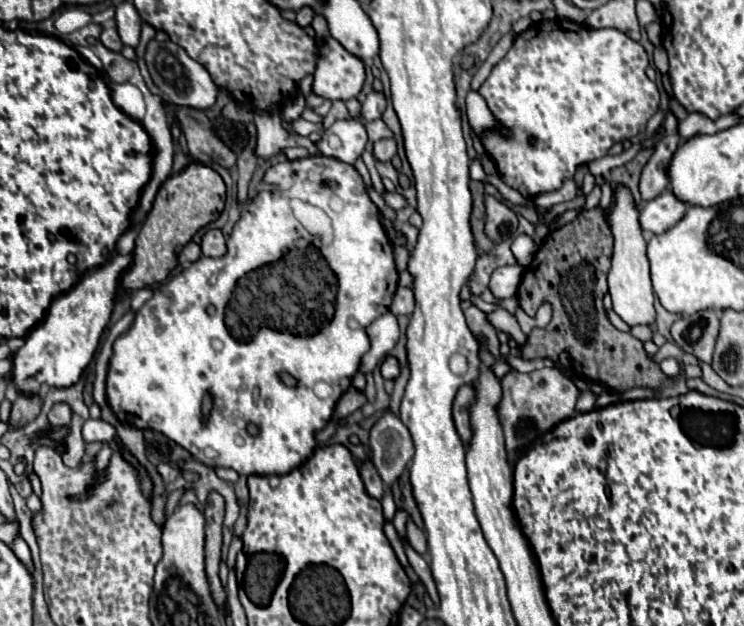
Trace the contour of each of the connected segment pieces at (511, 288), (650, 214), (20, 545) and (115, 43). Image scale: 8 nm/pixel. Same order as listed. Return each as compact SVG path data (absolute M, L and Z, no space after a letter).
M508 265L508 267L498 267L494 269L490 277L490 291L498 301L504 301L508 297L514 297L518 291L518 283L522 277L524 267L520 265Z
M672 191L660 193L656 199L646 201L640 211L640 225L644 231L664 233L674 227L686 213L686 203L680 201Z
M18 537L10 547L12 547L12 551L16 551L16 557L18 557L30 571L34 571L34 567L32 567L32 559L30 559L30 549L28 549L28 545L24 543L24 539Z
M104 27L104 31L102 31L102 35L100 35L100 41L108 47L108 49L112 49L112 51L122 51L122 41L120 41L120 35L118 35L118 31L116 31L116 27Z

